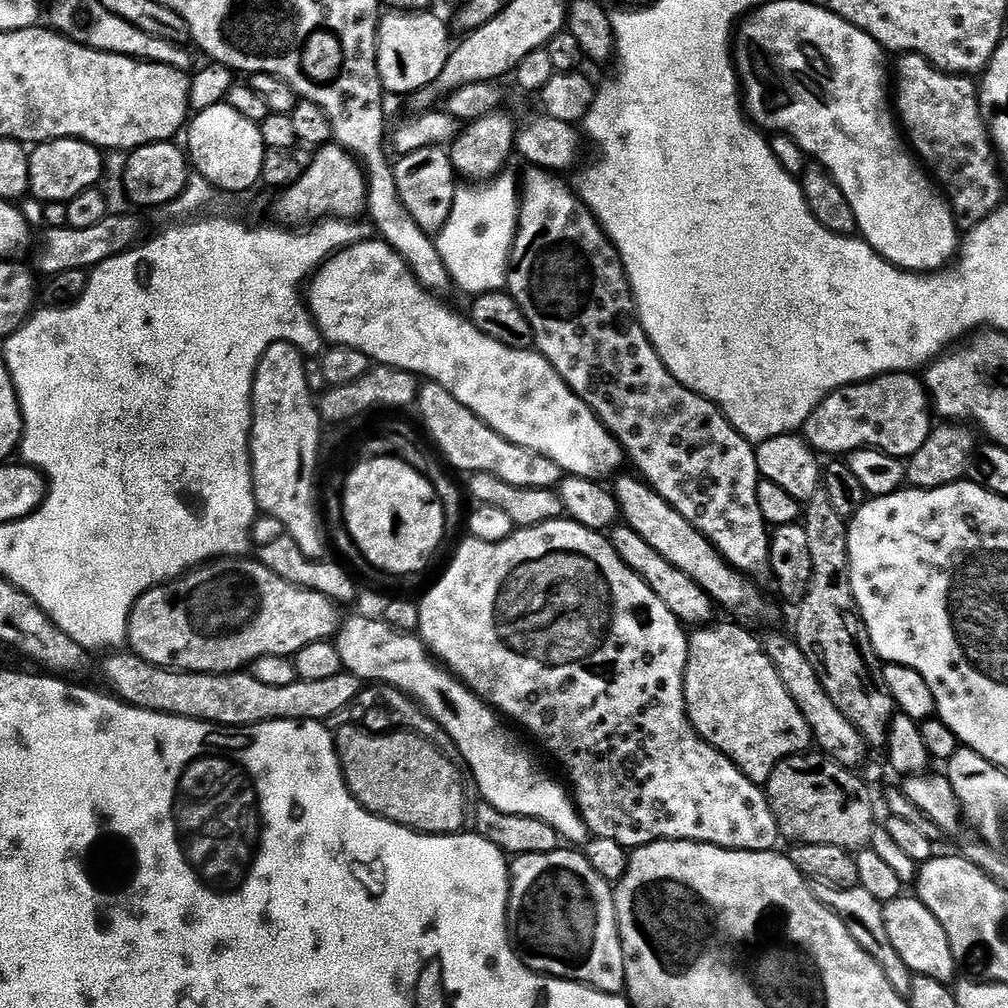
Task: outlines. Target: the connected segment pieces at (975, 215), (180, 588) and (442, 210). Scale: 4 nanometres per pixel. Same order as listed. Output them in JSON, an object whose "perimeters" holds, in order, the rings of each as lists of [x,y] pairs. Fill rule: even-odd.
{"perimeters":[[[[913,52],[901,55],[897,60],[900,61],[897,62],[896,68],[894,64],[894,108],[906,133],[907,143],[942,189],[943,195],[952,206],[952,214],[957,225],[964,230],[973,228],[976,224],[981,224],[996,208],[1001,207],[1003,200],[1000,199],[1004,196],[998,153],[991,136],[988,135],[988,125],[985,124],[984,116],[980,112],[977,81],[966,76],[954,76],[951,72],[935,68],[926,58]]],[[[221,558],[215,562],[209,562],[167,584],[162,584],[145,592],[137,600],[128,619],[128,643],[127,647],[141,659],[150,662],[159,668],[170,668],[181,672],[239,672],[247,669],[258,658],[263,656],[295,657],[298,650],[310,646],[310,642],[319,640],[332,640],[339,632],[342,623],[341,609],[336,601],[330,600],[317,592],[311,592],[308,588],[298,588],[283,580],[282,577],[271,572],[265,564],[255,558]]],[[[443,147],[414,150],[414,154],[406,154],[395,161],[392,173],[400,207],[408,212],[422,231],[438,234],[443,230],[452,213],[458,191],[458,177],[452,170],[451,155]]]]}

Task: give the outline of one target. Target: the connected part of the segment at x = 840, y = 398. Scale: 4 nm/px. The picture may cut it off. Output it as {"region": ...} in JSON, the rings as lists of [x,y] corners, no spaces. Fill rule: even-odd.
{"region":[[[889,372],[887,376],[876,376],[872,380],[863,380],[860,384],[848,384],[828,393],[804,423],[802,435],[817,453],[828,458],[840,458],[859,448],[873,448],[891,456],[911,458],[918,454],[918,450],[922,450],[933,427],[934,409],[923,379],[910,372]]]}

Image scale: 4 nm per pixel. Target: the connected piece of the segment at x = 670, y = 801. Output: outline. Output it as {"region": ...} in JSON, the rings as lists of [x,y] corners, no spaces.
{"region":[[[567,518],[542,522],[540,525],[532,525],[529,528],[516,528],[512,535],[498,542],[484,542],[473,538],[465,539],[466,540],[461,542],[460,549],[453,554],[452,561],[448,564],[448,569],[437,578],[436,585],[434,585],[424,597],[419,597],[419,638],[421,642],[428,647],[433,657],[435,657],[443,667],[447,668],[453,676],[457,676],[475,696],[485,700],[489,706],[496,709],[501,717],[507,718],[513,725],[521,724],[534,739],[540,740],[541,746],[564,767],[564,772],[568,775],[569,781],[567,780],[567,783],[570,785],[570,795],[572,799],[575,800],[576,810],[580,813],[584,825],[588,827],[589,833],[598,838],[610,838],[612,841],[618,842],[621,846],[629,850],[641,848],[650,842],[658,842],[659,840],[689,840],[690,842],[713,844],[719,848],[733,848],[734,850],[742,850],[743,852],[773,851],[773,849],[777,847],[776,840],[779,841],[781,839],[780,827],[776,821],[776,816],[772,813],[772,808],[768,804],[768,797],[765,789],[761,787],[761,785],[750,782],[750,778],[746,778],[746,774],[742,774],[740,767],[726,754],[722,754],[714,745],[707,744],[706,741],[696,733],[695,728],[692,727],[692,721],[688,718],[688,707],[684,705],[684,671],[688,665],[689,633],[686,631],[685,625],[670,610],[670,606],[666,606],[666,602],[662,602],[662,598],[658,598],[658,594],[654,594],[654,590],[650,590],[650,586],[646,586],[646,582],[642,582],[642,578],[638,578],[638,574],[634,574],[634,570],[630,570],[630,566],[626,566],[626,562],[622,562],[622,558],[614,550],[611,539],[609,539],[604,532],[595,532]]]}

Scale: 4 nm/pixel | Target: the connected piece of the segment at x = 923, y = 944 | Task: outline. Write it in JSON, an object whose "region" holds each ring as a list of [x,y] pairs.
{"region":[[[919,895],[900,896],[884,904],[886,934],[902,962],[917,976],[938,978],[938,982],[951,985],[957,979],[956,956],[952,953],[953,937],[944,929],[942,922],[921,902]]]}

